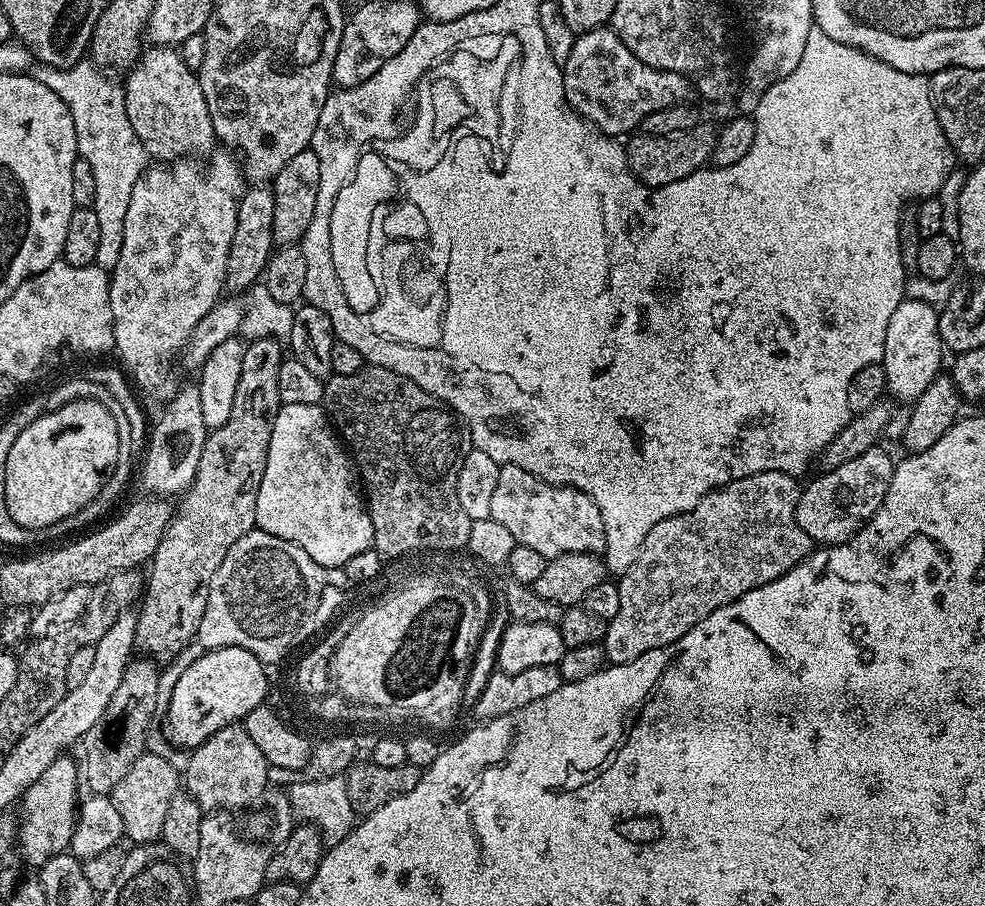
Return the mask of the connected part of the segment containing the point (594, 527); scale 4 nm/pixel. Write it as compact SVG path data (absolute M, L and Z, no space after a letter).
M522 466L501 467L490 501L490 517L506 526L518 544L530 546L530 550L538 550L538 554L549 558L571 552L600 554L605 549L606 529L592 498L577 488L546 482L522 470Z

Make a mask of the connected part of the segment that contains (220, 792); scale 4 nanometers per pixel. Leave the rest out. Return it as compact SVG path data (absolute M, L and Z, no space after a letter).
M243 723L231 724L191 749L188 767L182 772L182 784L202 809L244 810L261 799L259 796L268 784L268 772L267 758L250 739L250 734L246 734Z

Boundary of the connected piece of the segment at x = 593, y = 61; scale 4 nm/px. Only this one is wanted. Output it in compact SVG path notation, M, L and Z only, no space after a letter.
M608 26L579 33L574 42L574 50L570 50L570 58L566 58L562 71L566 98L572 109L583 120L589 120L598 130L602 130L607 136L613 138L627 137L633 130L639 129L646 117L654 114L654 110L682 104L689 99L690 81L687 76L680 76L677 72L670 70L658 70L654 66L646 66L646 62L630 54L622 38L618 38L618 34Z

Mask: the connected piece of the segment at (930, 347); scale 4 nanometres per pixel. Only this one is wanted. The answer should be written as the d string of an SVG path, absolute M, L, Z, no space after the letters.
M912 298L903 300L890 317L890 326L886 326L886 346L882 363L886 370L887 395L893 396L893 401L915 402L924 393L926 386L930 386L930 382L934 382L934 378L941 375L940 363L946 357L946 349L938 334L939 317L939 311L935 307L932 309L926 301Z

